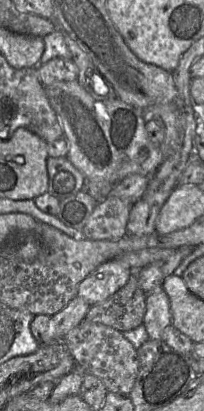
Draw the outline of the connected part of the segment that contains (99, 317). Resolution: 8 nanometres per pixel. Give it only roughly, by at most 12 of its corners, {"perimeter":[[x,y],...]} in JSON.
{"perimeter":[[133,273],[84,320],[121,333],[143,323],[147,294]]}

